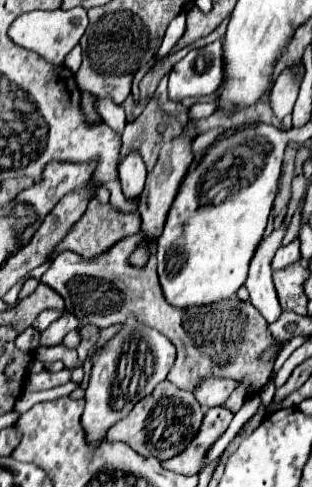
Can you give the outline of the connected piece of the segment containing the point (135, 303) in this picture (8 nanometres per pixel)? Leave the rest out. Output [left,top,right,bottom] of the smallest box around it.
[40,233,274,413]

